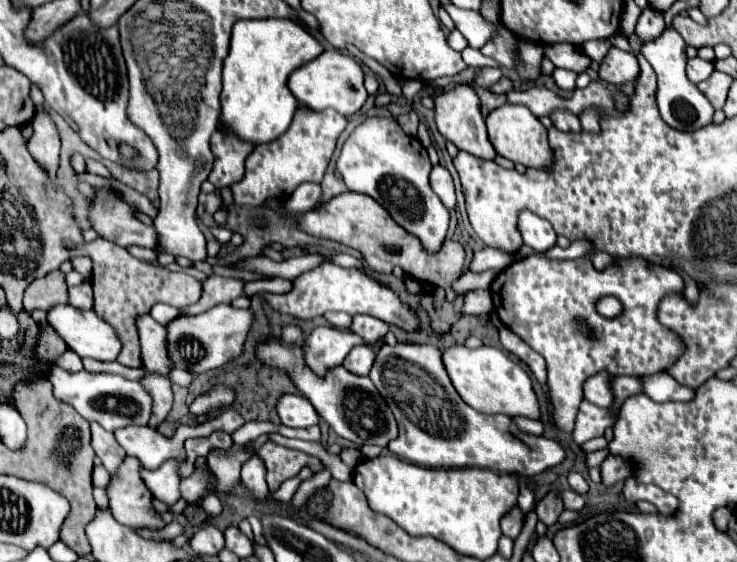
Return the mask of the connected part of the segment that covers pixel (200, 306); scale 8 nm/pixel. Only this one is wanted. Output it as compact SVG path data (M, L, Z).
M208 275L202 281L202 297L198 303L184 307L182 313L198 315L202 311L208 311L210 307L218 303L230 303L236 297L244 297L244 285L246 281L242 279L230 279L230 277L220 277L220 275Z

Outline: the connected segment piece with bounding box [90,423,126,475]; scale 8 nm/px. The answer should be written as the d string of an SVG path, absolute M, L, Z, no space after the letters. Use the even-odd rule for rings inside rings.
M90 423L90 427L92 427L92 447L96 455L102 459L102 465L108 469L108 473L116 475L118 467L126 459L126 451L118 445L114 435L108 431L102 431L98 423Z

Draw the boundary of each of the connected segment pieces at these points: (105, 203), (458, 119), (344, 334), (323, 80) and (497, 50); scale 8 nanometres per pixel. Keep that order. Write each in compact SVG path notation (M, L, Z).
M104 185L104 187L94 187L94 197L88 201L88 219L94 227L94 231L120 245L120 247L128 247L128 245L142 245L142 247L148 247L148 249L154 249L154 243L156 243L156 235L154 235L154 227L148 227L144 225L138 217L138 209L132 207L130 203L124 201L122 193L116 191L114 187L110 185Z
M456 85L454 89L448 89L434 97L436 103L436 125L438 131L444 135L444 139L456 143L460 151L470 151L472 155L482 155L482 159L494 159L496 151L488 139L486 123L478 107L478 95L472 85Z
M332 325L316 327L308 335L306 343L308 367L318 371L318 375L324 375L326 369L340 365L344 357L350 353L350 349L359 344L367 343L348 329L338 329Z
M336 49L324 51L322 55L318 55L310 63L302 65L302 69L296 69L288 79L288 87L294 93L294 97L298 99L298 103L302 103L314 111L334 109L344 117L350 117L356 111L360 111L360 107L368 99L368 93L364 89L364 73L362 73L360 63L354 57L350 57L342 51L336 51Z
M500 27L500 33L498 37L494 37L492 41L488 41L480 53L486 55L486 57L492 57L494 61L498 61L500 65L504 67L514 67L514 61L512 61L512 51L516 47L516 37L510 35L510 31L506 31L504 27Z

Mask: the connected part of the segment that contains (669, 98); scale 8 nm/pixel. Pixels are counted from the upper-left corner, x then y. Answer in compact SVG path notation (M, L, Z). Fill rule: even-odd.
M670 25L658 37L642 43L640 53L648 59L648 63L652 65L652 69L658 75L658 109L660 109L662 119L678 131L696 131L696 129L708 125L714 117L714 107L698 91L698 87L694 83L690 83L688 77L684 75L688 57L686 57L686 43L684 43L682 35Z

